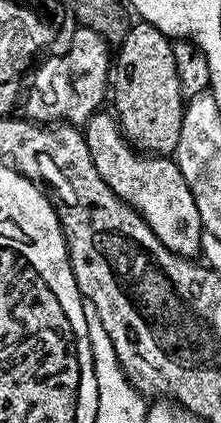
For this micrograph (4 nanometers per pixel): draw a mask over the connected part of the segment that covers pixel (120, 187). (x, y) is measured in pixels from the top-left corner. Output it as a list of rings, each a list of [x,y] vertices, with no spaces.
[[[110,112],[93,114],[84,123],[84,133],[88,152],[92,152],[92,164],[96,164],[96,172],[100,172],[100,180],[104,180],[104,184],[108,184],[108,188],[124,200],[124,204],[128,204],[146,221],[164,248],[182,258],[194,258],[202,249],[204,233],[200,208],[196,208],[192,188],[188,188],[188,180],[184,180],[173,157],[135,150],[122,135],[117,117]]]

